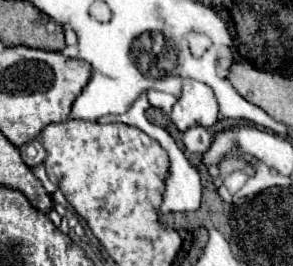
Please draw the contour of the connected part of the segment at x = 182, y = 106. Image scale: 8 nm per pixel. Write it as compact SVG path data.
M197 80L183 82L183 94L175 102L171 112L171 122L183 132L191 126L213 126L217 122L217 100L213 90Z

